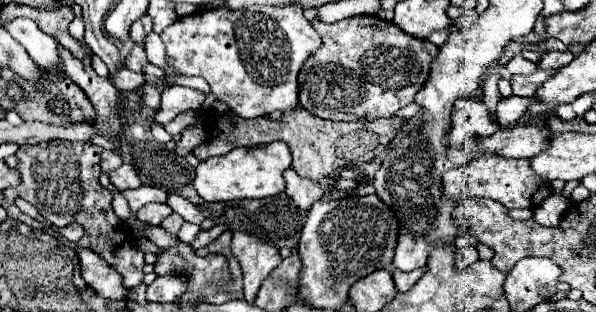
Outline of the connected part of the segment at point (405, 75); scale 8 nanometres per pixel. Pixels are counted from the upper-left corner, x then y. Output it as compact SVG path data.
M354 16L334 24L324 24L312 20L314 28L322 36L322 48L308 58L304 70L300 70L300 104L314 116L336 122L356 122L356 120L376 120L392 118L396 110L414 102L416 92L428 78L430 62L438 54L438 46L428 40L418 40L402 32L396 24L380 20L376 16Z

